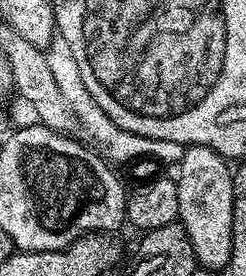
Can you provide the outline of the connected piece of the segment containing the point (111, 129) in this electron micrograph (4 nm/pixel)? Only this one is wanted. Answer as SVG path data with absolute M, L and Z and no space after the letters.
M60 37L52 39L45 51L45 56L47 65L51 65L55 85L59 85L59 90L63 93L63 101L67 101L67 105L71 105L71 113L75 113L78 128L82 132L85 130L97 142L96 150L106 160L112 161L114 164L129 163L132 159L145 158L158 159L161 163L172 163L172 165L181 162L187 148L186 144L179 141L159 141L131 133L127 129L115 125L115 121L111 121L111 117L107 117L107 113L103 113L103 109L99 109L99 101L95 101L95 97L91 97L91 93L87 93L87 85L83 85L83 73L79 73L79 65L75 62L75 57L71 53L71 45L67 45L67 41L63 41Z

